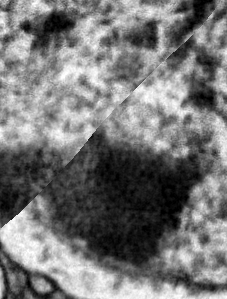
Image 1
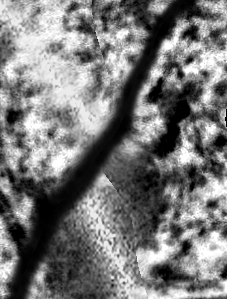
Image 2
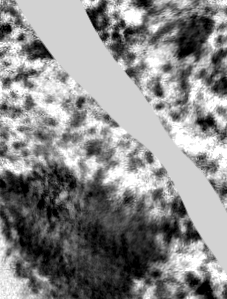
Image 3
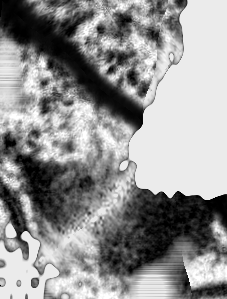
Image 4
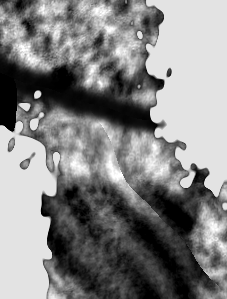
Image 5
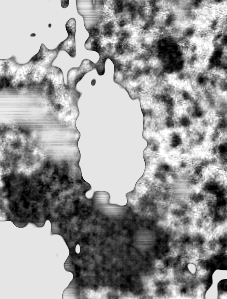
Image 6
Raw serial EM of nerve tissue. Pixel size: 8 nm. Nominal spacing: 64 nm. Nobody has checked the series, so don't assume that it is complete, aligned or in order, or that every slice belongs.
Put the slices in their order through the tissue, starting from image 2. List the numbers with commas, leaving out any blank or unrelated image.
2, 4, 1, 5, 3, 6

